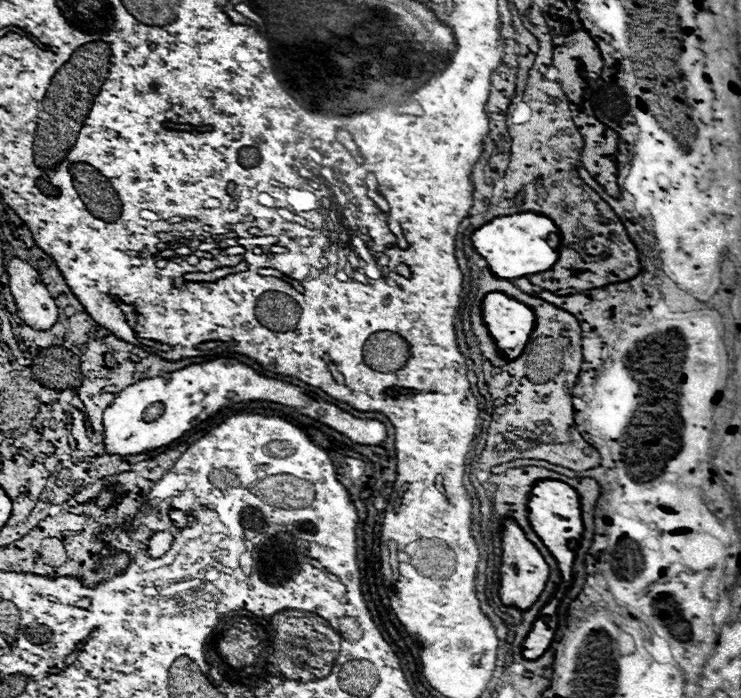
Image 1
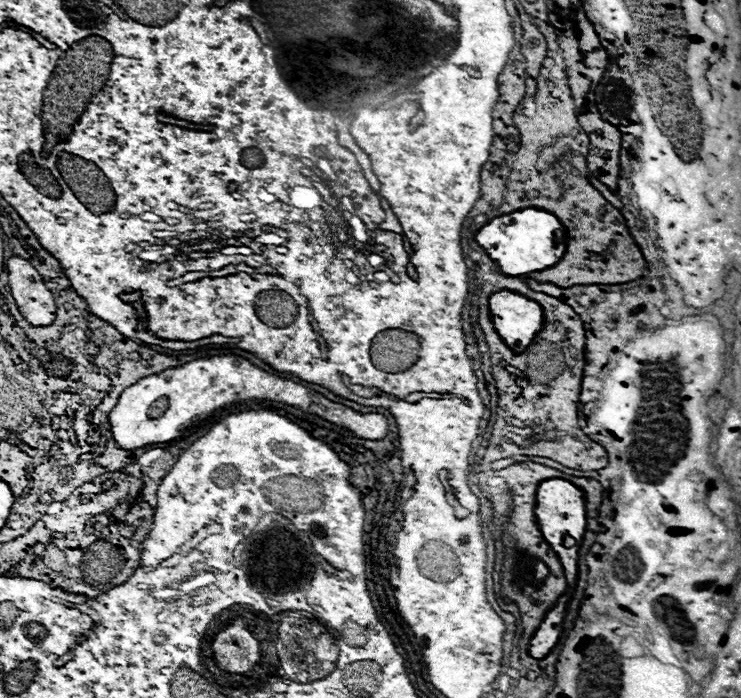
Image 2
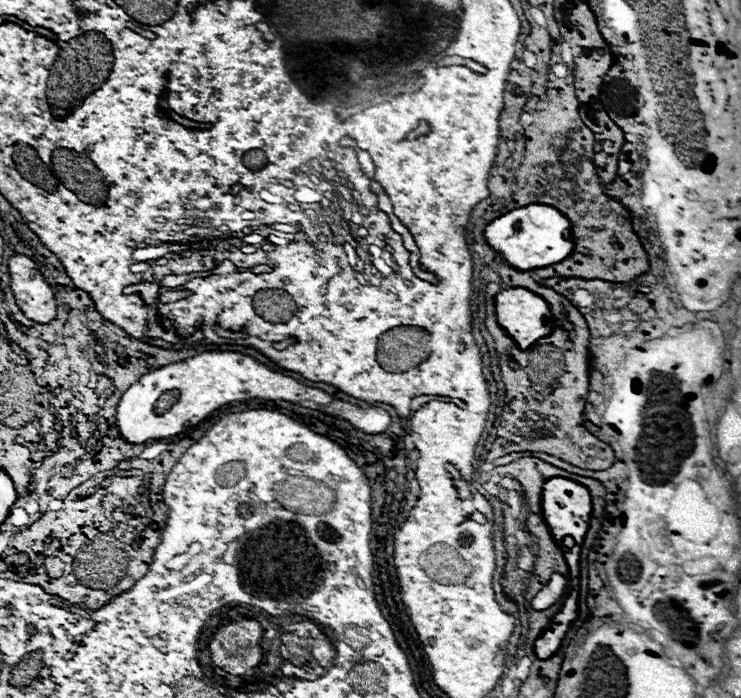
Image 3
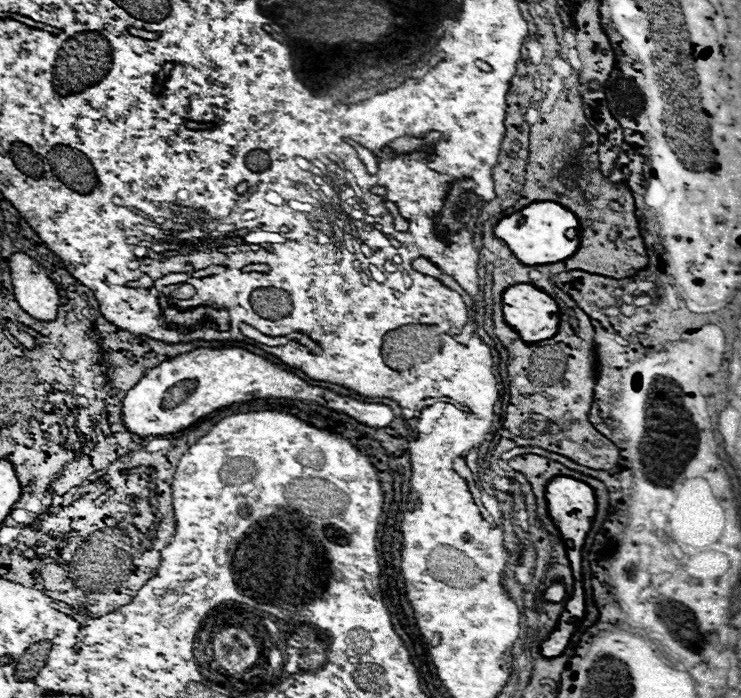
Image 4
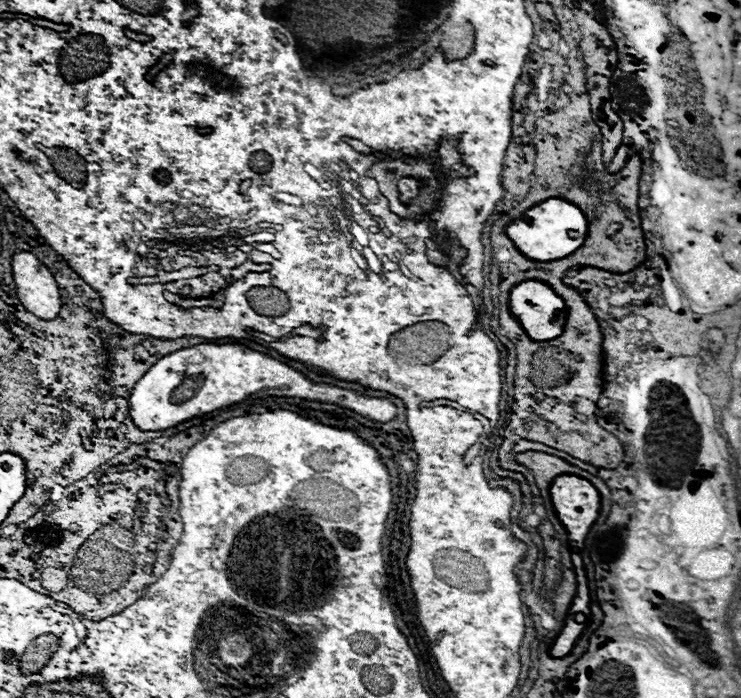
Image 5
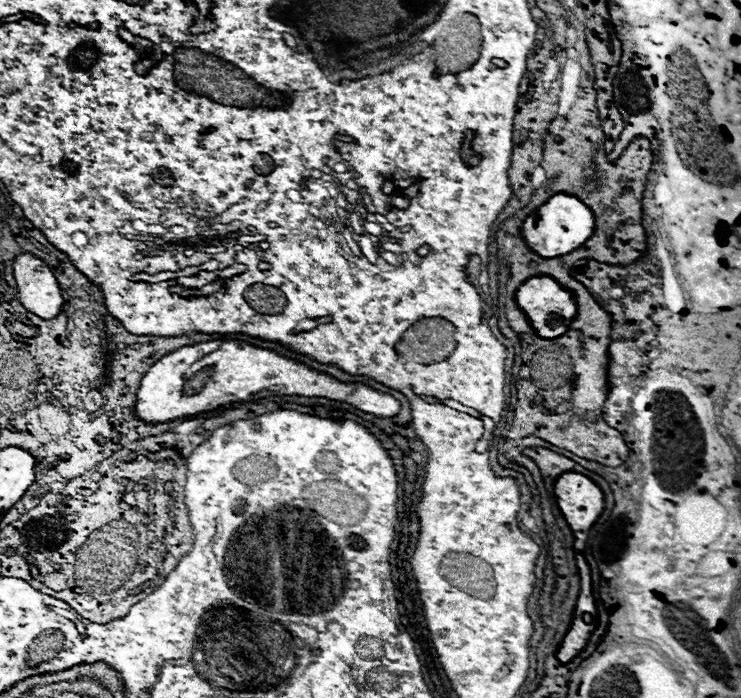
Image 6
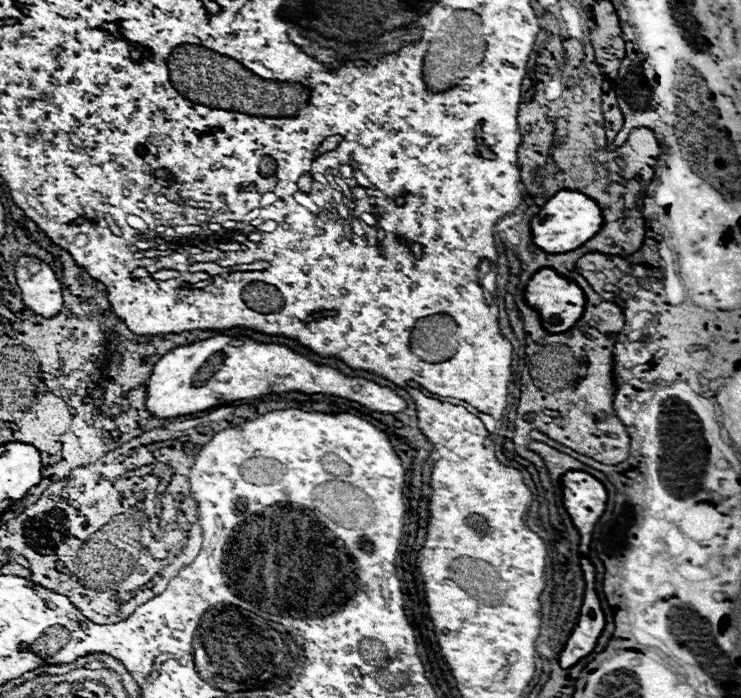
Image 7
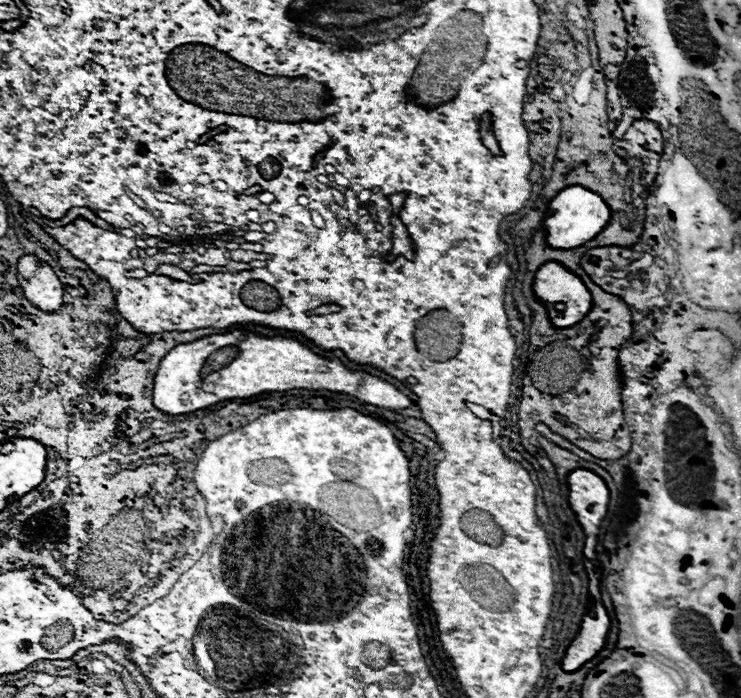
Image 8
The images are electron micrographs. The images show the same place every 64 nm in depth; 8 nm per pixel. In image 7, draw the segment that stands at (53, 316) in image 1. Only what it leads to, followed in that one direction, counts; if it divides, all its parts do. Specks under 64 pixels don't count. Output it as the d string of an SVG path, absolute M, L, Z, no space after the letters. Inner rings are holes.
M20 256L16 260L16 280L22 292L22 302L32 312L52 318L62 310L62 284L52 268L40 258Z

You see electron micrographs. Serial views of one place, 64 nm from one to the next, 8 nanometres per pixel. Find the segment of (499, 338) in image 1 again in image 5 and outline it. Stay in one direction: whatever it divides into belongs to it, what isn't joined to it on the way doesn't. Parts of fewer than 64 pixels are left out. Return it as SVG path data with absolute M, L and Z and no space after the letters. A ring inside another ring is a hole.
M538 280L514 286L508 296L508 310L536 342L554 340L562 334L566 322L564 302L548 284L540 284Z

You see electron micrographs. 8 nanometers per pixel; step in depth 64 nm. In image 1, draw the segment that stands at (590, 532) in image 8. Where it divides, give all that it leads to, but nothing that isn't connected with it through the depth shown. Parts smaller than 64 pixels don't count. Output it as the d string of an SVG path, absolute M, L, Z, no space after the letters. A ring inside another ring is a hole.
M540 480L532 486L530 500L528 500L528 522L550 554L556 558L560 574L572 574L574 554L568 550L570 540L580 540L584 526L582 526L582 510L580 510L580 496L576 490L560 480ZM562 556L562 558L560 558Z

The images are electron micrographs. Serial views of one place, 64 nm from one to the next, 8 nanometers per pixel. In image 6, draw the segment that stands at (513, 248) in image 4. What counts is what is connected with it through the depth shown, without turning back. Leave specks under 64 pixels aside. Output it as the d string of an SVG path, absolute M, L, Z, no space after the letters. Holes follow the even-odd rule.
M556 194L548 198L540 208L528 214L520 226L520 234L526 246L542 258L556 258L574 252L592 236L592 232L594 232L592 212L576 196L568 196L568 194Z

